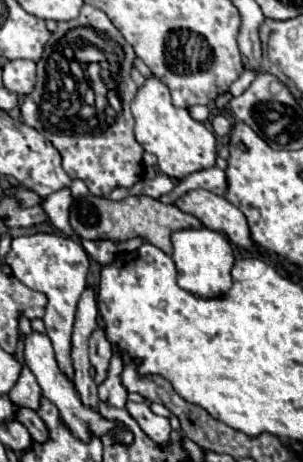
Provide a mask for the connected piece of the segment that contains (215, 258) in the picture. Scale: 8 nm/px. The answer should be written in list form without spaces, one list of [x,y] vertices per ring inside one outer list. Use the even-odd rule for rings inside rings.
[[[176,230],[172,234],[174,252],[172,258],[178,268],[178,286],[204,298],[212,298],[218,294],[228,292],[232,286],[232,264],[234,264],[234,250],[228,238],[216,230]]]

